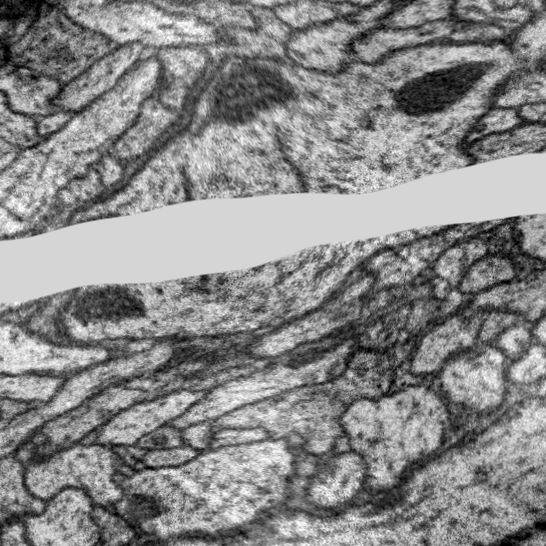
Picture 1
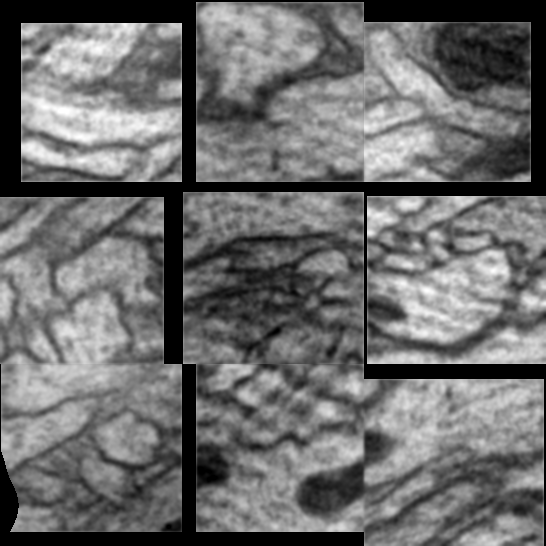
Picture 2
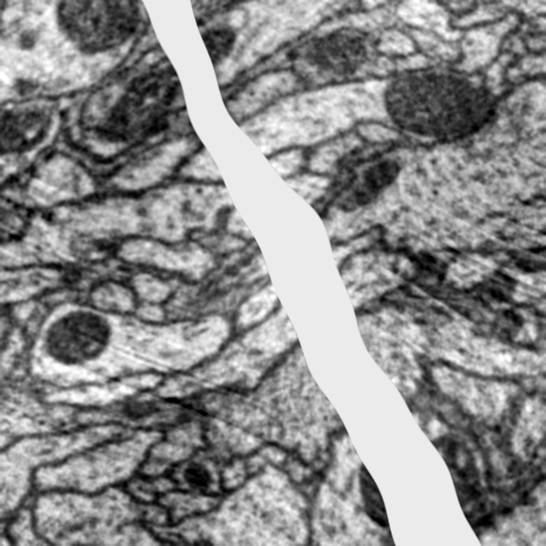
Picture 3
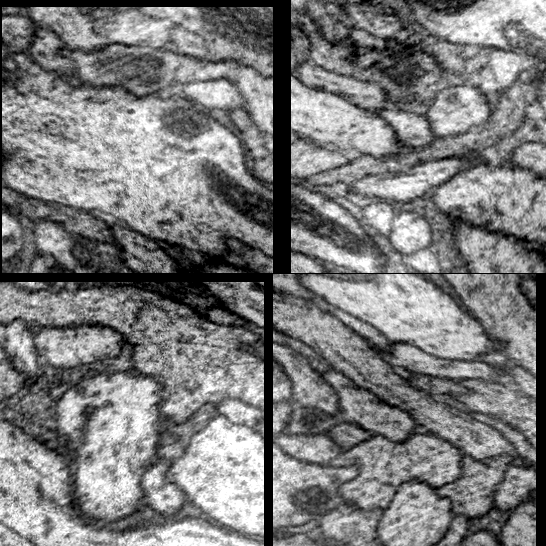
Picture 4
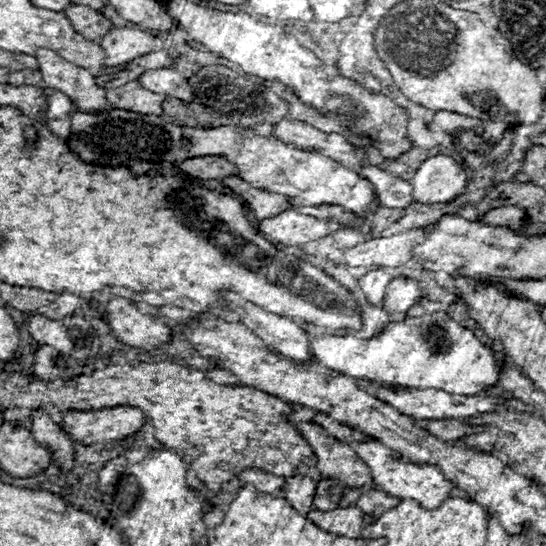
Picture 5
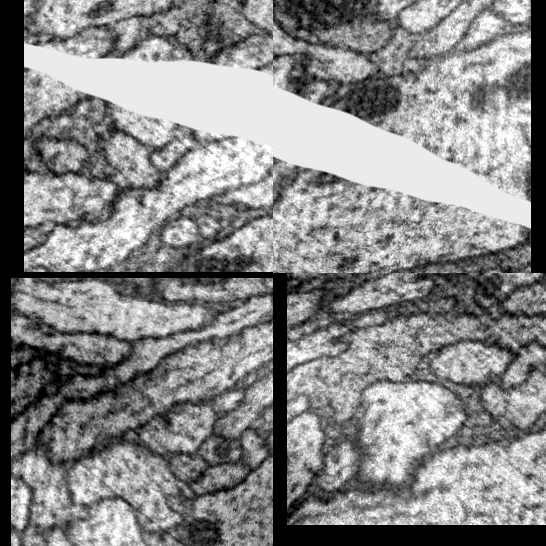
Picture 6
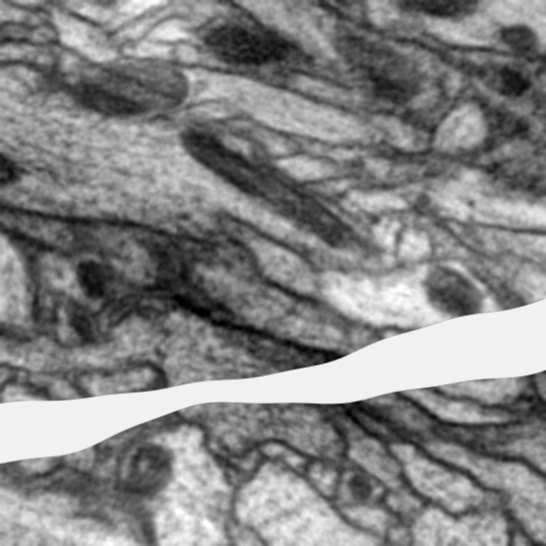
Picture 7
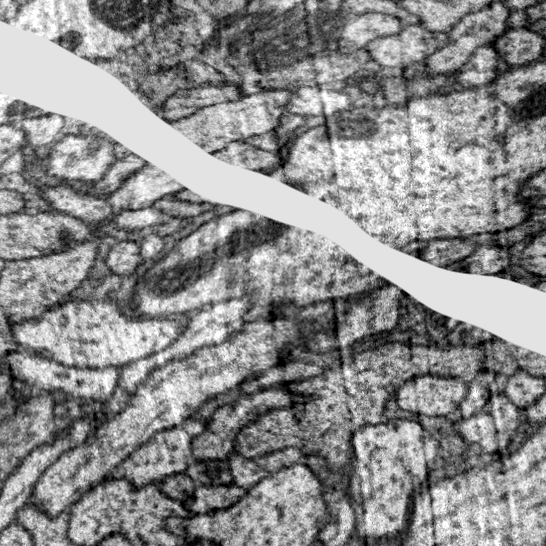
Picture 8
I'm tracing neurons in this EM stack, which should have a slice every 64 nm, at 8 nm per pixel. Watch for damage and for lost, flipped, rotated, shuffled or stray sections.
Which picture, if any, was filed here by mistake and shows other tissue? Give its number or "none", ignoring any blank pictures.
none

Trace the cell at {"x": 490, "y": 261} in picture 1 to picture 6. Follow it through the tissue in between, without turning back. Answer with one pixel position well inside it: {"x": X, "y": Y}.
{"x": 532, "y": 301}

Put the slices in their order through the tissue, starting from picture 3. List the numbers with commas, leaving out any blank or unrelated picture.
3, 7, 5, 4, 8, 6, 2, 1

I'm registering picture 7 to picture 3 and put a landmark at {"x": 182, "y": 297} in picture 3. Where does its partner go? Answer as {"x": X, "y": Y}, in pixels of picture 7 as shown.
{"x": 357, "y": 242}

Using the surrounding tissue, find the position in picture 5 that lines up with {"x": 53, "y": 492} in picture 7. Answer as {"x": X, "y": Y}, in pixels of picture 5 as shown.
{"x": 35, "y": 496}

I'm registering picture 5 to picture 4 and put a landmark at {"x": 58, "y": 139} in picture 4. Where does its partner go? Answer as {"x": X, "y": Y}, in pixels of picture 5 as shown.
{"x": 66, "y": 218}

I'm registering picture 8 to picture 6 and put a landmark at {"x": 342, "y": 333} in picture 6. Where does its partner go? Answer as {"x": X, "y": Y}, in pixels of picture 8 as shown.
{"x": 313, "y": 377}

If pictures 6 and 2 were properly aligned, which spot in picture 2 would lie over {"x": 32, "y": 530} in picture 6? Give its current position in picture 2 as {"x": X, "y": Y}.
{"x": 16, "y": 333}

